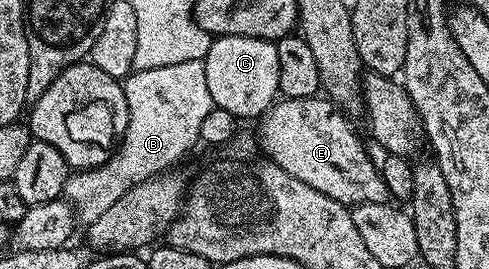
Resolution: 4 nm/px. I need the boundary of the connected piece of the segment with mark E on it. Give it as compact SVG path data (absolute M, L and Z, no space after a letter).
M320 95L307 97L305 101L277 100L258 121L260 149L264 152L261 154L278 167L282 167L286 175L294 175L294 179L302 179L302 183L314 187L314 191L322 191L322 195L330 195L330 199L349 207L361 205L373 200L372 189L384 189L384 180L380 177L377 162L372 162L371 155L364 150L363 143L348 122L349 118L332 101Z

